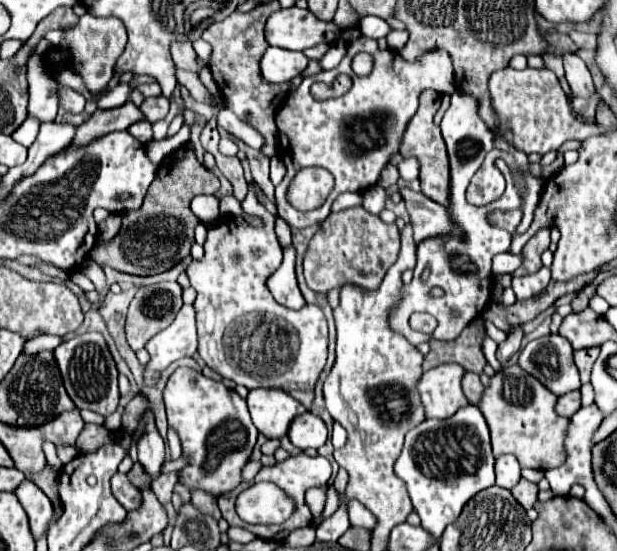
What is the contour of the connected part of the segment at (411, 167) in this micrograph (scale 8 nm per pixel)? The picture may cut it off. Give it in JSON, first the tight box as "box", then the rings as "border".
{"box":[398,158,420,180],"border":[[[404,158],[404,160],[398,164],[398,170],[400,170],[400,176],[402,176],[404,180],[414,180],[414,178],[418,178],[420,164],[416,162],[416,158]]]}

